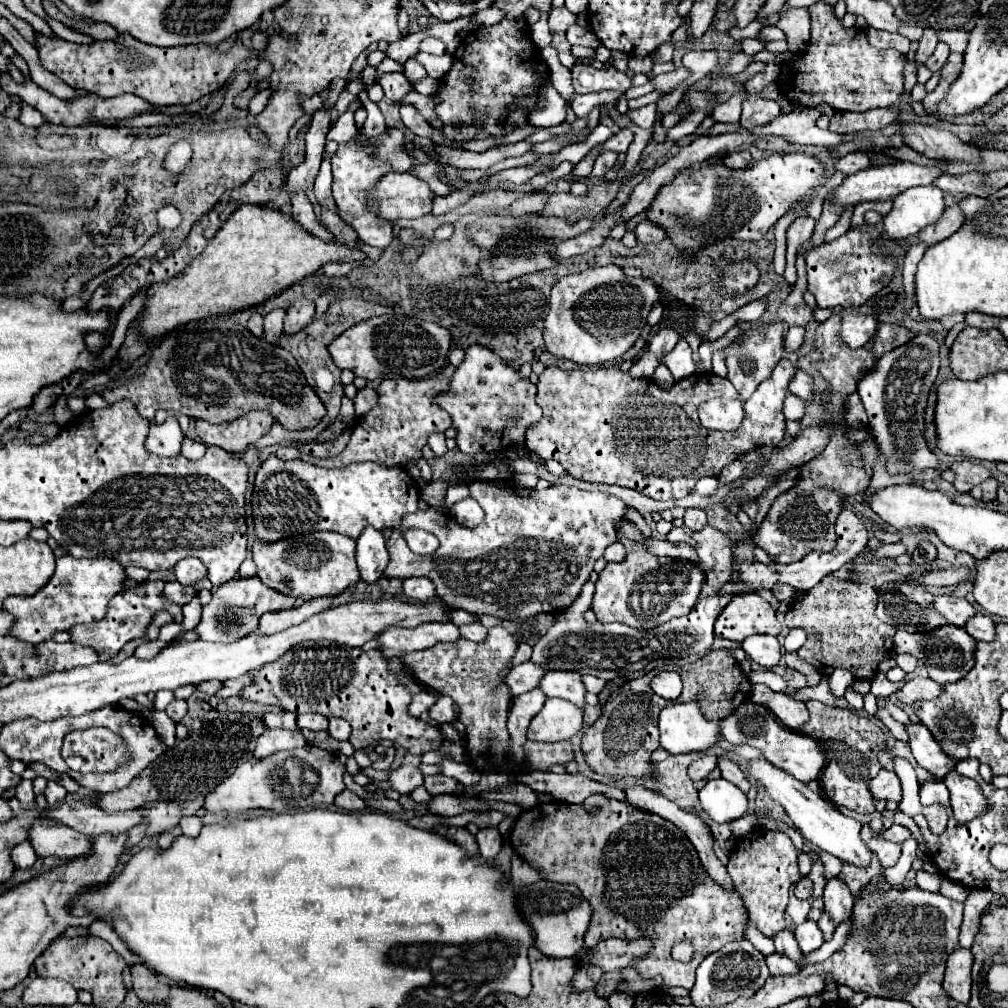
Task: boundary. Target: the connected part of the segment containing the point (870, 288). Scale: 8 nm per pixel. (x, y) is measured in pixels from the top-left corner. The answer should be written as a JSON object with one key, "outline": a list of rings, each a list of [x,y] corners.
{"outline":[[[882,225],[878,227],[858,227],[850,229],[842,237],[822,243],[814,251],[806,255],[806,269],[808,269],[808,291],[816,297],[818,307],[860,307],[864,305],[874,293],[886,287],[894,273],[894,259],[884,257],[880,249],[872,247],[876,239],[882,237]]]}

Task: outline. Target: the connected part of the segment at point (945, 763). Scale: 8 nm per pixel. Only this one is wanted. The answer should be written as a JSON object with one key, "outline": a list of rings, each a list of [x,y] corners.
{"outline":[[[910,721],[910,723],[904,725],[904,729],[910,735],[908,743],[910,743],[912,755],[918,761],[918,765],[932,771],[936,779],[944,779],[946,773],[954,767],[954,761],[944,755],[942,747],[934,741],[928,727],[922,725],[922,723],[912,723]]]}

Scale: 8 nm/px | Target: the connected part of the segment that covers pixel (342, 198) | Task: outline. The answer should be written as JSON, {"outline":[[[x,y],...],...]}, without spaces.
{"outline":[[[348,141],[348,143],[340,143],[338,145],[338,151],[332,155],[332,175],[334,175],[332,195],[334,195],[334,199],[338,203],[342,219],[346,219],[346,223],[356,229],[360,241],[364,241],[366,245],[378,247],[378,249],[386,249],[390,245],[390,241],[394,239],[392,223],[376,215],[374,201],[366,195],[366,191],[382,175],[386,175],[390,169],[388,169],[386,163],[372,161],[370,159],[370,151],[372,151],[372,143],[370,145],[360,145],[356,141]]]}

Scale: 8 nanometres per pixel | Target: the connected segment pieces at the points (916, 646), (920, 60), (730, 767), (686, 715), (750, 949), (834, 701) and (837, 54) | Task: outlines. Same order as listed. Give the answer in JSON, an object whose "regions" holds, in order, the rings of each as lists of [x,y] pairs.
{"regions":[[[[942,625],[942,627],[928,631],[928,633],[898,631],[894,635],[894,651],[914,655],[918,661],[924,663],[930,679],[934,679],[940,685],[954,683],[970,671],[970,667],[974,665],[974,647],[976,647],[976,641],[964,629],[954,627],[954,625]]],[[[926,29],[924,35],[922,35],[922,39],[918,41],[918,49],[916,49],[916,67],[918,67],[918,69],[920,69],[920,67],[926,63],[926,59],[934,53],[936,43],[938,43],[938,37],[936,37],[934,29]]],[[[718,759],[718,767],[720,767],[720,771],[722,771],[722,777],[726,779],[726,781],[730,781],[730,783],[734,783],[734,785],[738,785],[744,793],[748,793],[750,791],[750,783],[748,783],[748,779],[746,779],[746,775],[744,775],[744,771],[734,763],[734,761],[730,761],[730,759]]],[[[696,701],[676,703],[660,711],[660,745],[670,755],[706,751],[718,737],[718,723],[706,721]]],[[[746,939],[732,941],[700,963],[700,967],[696,969],[696,983],[690,991],[690,997],[698,1007],[734,1003],[738,997],[750,997],[758,989],[762,989],[768,977],[770,969],[766,965],[766,957]]],[[[822,679],[816,687],[804,687],[804,689],[800,689],[794,695],[794,699],[800,699],[800,701],[816,699],[816,701],[822,701],[824,705],[828,705],[828,707],[838,707],[838,697],[830,691],[828,679]]],[[[822,1],[810,7],[810,19],[810,45],[804,53],[796,53],[790,61],[780,65],[778,89],[792,101],[798,101],[798,105],[816,107],[826,103],[836,111],[868,111],[874,107],[890,107],[900,103],[900,119],[906,123],[902,131],[914,131],[918,117],[910,111],[912,99],[898,99],[904,91],[906,55],[896,49],[872,47],[866,33],[858,27],[844,29],[840,19],[834,17],[834,9]]]]}

